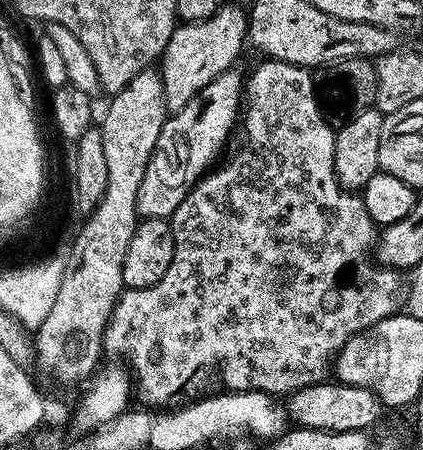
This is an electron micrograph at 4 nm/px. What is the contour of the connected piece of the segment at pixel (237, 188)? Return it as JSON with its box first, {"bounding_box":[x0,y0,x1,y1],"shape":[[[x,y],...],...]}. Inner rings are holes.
{"bounding_box":[102,59,405,409],"shape":[[[267,59],[262,61],[251,71],[251,76],[248,74],[245,79],[245,102],[241,107],[241,127],[243,125],[243,136],[240,137],[240,147],[228,157],[227,160],[220,162],[214,169],[208,170],[205,175],[195,184],[195,186],[188,192],[188,194],[177,206],[176,211],[171,214],[169,222],[171,225],[171,232],[173,233],[173,261],[169,261],[169,269],[165,269],[165,277],[161,277],[161,281],[157,281],[157,285],[146,287],[145,289],[137,289],[132,291],[130,289],[124,290],[117,302],[115,302],[115,310],[111,312],[107,327],[103,331],[103,346],[102,350],[107,351],[111,355],[124,355],[126,366],[129,368],[130,374],[133,376],[133,395],[136,400],[140,399],[142,406],[147,409],[157,409],[161,403],[167,403],[191,378],[194,377],[198,371],[203,371],[206,367],[219,367],[219,375],[223,378],[223,383],[228,392],[234,393],[236,391],[265,391],[269,395],[281,397],[296,391],[301,387],[308,387],[314,383],[322,383],[328,378],[329,372],[332,370],[332,355],[338,352],[339,348],[343,346],[350,335],[355,335],[359,331],[364,331],[366,327],[372,327],[377,321],[381,321],[385,317],[396,314],[401,307],[401,296],[405,291],[405,279],[403,279],[398,270],[394,267],[380,265],[373,258],[373,248],[377,242],[377,224],[371,220],[365,205],[363,204],[362,194],[356,193],[354,190],[343,187],[339,184],[335,177],[335,162],[333,161],[333,153],[335,152],[335,132],[334,126],[330,127],[327,124],[327,119],[324,108],[319,102],[319,96],[315,94],[315,80],[312,72],[305,67],[298,67],[292,63],[283,63],[280,59]]]}

